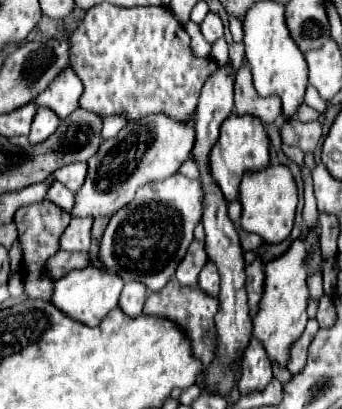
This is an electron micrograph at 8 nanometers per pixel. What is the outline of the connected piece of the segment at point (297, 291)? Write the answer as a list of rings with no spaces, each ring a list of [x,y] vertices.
[[[315,231],[307,233],[307,239],[295,239],[291,247],[277,259],[269,261],[265,265],[267,271],[267,291],[263,293],[263,299],[259,303],[259,313],[253,319],[253,337],[265,347],[265,353],[271,363],[277,363],[279,367],[287,369],[287,363],[291,359],[291,347],[299,341],[305,323],[307,323],[307,273],[317,269],[321,265],[319,255],[319,235]]]

